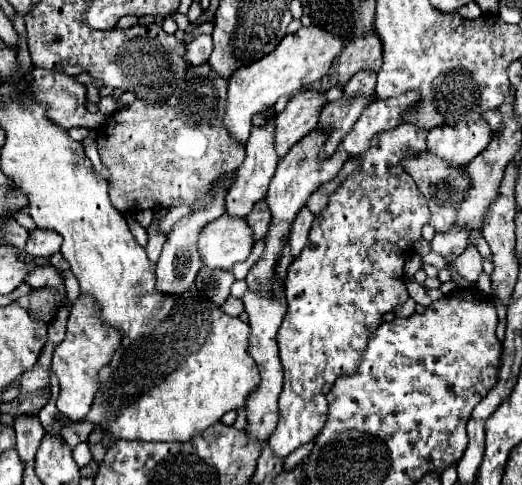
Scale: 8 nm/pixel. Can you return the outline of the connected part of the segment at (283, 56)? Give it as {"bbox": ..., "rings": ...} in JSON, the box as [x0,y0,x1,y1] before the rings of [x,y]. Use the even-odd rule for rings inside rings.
{"bbox":[225,26,345,142],"rings":[[[301,26],[295,34],[287,34],[281,44],[267,54],[263,60],[257,60],[249,66],[237,68],[235,74],[229,78],[229,92],[227,92],[227,112],[225,112],[225,128],[231,136],[239,142],[247,142],[251,130],[253,114],[271,108],[279,96],[295,94],[309,84],[321,80],[331,64],[337,60],[341,50],[345,48],[345,38],[333,36],[319,26]]]}

